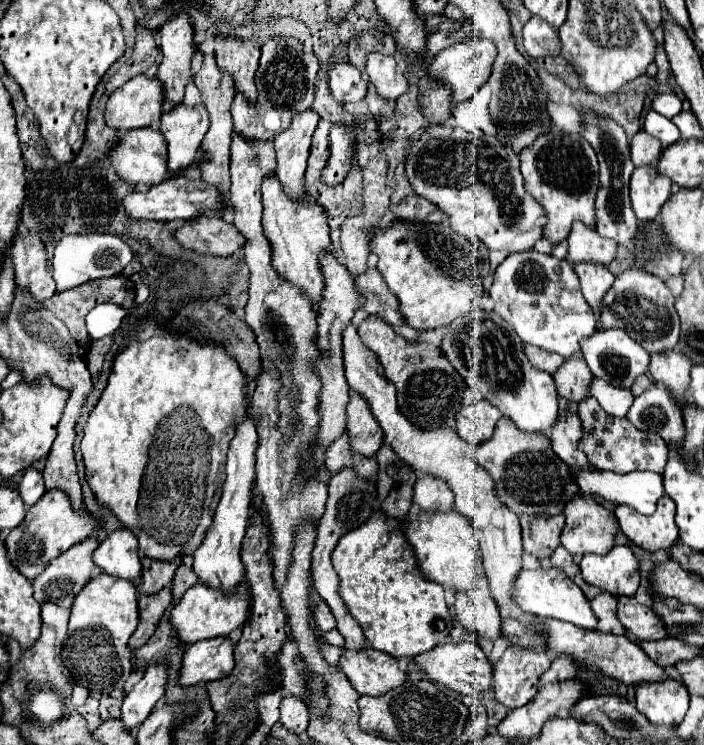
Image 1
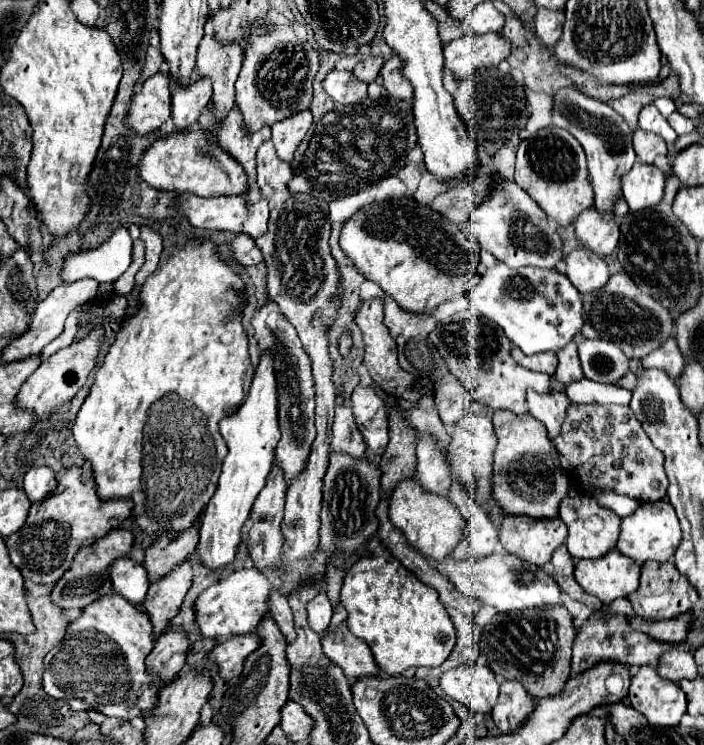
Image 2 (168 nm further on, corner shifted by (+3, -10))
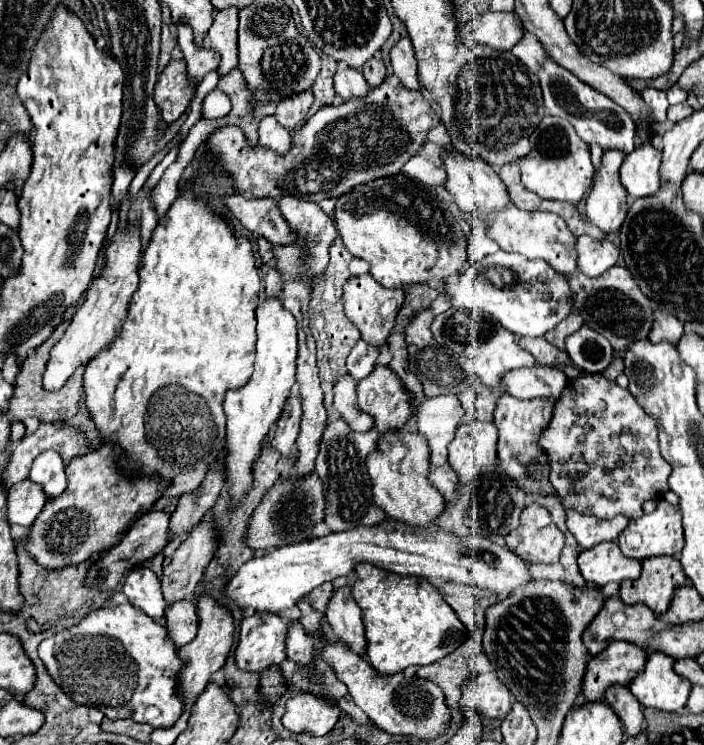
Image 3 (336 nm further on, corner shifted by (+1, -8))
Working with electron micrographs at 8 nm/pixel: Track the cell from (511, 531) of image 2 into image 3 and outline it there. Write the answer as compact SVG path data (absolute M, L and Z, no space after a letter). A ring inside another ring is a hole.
M531 502L521 512L519 528L505 536L505 544L527 562L553 564L559 560L565 534L555 526L543 506Z

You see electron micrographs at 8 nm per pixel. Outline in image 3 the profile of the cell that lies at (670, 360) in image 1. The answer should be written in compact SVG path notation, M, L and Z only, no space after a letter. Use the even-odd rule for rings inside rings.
M655 310L653 314L653 328L649 332L651 340L671 340L677 342L683 336L683 322L671 314Z

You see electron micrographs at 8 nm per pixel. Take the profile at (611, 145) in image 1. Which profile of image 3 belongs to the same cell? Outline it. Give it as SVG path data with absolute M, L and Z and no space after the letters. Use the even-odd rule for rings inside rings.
M545 56L545 60L541 62L539 82L541 82L541 90L543 90L545 108L551 112L551 116L567 118L571 122L571 126L575 128L575 132L585 142L589 142L589 144L597 142L597 144L601 144L603 150L617 148L617 150L623 150L625 154L631 154L635 150L635 144L633 144L635 124L633 124L631 116L611 98L607 98L605 94L587 86L585 82L581 82L569 70L565 70L557 62L553 62L549 56Z

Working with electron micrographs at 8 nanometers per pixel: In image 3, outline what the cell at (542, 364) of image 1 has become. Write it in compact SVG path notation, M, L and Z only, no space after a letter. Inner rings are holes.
M519 338L519 346L523 346L523 350L531 352L533 358L539 364L551 364L551 366L561 366L565 362L569 362L569 356L565 354L565 350L559 350L557 346L553 346L551 342L547 342L545 338Z

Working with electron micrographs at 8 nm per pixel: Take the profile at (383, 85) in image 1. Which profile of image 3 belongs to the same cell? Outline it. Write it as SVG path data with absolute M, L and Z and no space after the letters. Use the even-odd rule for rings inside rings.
M401 38L393 48L391 48L391 66L393 74L401 80L405 88L419 90L419 78L417 78L417 60L415 60L415 50L409 38Z

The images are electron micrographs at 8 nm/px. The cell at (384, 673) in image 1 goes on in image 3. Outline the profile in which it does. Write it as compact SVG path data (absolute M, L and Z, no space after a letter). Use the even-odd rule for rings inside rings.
M349 584L333 590L325 616L327 616L329 626L333 628L333 634L341 642L345 642L355 654L363 656L367 648L365 626L363 626L361 608L355 604Z

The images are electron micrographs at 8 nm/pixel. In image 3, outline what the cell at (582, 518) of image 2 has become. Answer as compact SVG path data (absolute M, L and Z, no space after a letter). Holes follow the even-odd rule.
M567 512L567 528L577 538L581 550L593 548L599 542L615 542L627 524L629 520L625 516L599 520L595 516L579 516L579 512Z

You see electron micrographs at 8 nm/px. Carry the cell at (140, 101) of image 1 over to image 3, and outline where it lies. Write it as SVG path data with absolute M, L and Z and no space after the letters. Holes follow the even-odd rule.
M171 60L155 86L155 102L167 124L175 122L197 94L195 82L187 76L185 60Z

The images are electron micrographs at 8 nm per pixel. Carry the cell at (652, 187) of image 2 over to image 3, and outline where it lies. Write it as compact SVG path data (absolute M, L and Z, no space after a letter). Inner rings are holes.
M645 142L625 156L621 164L621 182L633 198L651 196L659 190L659 164L661 152Z

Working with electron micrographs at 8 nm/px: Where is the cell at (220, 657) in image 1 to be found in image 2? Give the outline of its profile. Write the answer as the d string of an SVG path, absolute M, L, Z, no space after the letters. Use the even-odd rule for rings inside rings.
M243 634L243 636L233 636L223 642L219 642L207 658L219 668L219 676L223 680L233 680L241 674L245 658L259 646L257 634Z

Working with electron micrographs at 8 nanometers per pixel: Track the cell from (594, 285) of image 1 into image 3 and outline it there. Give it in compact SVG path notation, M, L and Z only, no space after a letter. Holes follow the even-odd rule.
M591 236L577 238L577 252L579 252L579 270L585 276L601 276L607 268L617 264L619 250L609 240L595 240Z

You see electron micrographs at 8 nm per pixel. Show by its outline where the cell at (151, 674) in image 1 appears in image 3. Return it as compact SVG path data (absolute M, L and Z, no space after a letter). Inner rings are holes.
M179 600L165 608L167 632L177 648L191 642L197 636L197 612L191 600Z

